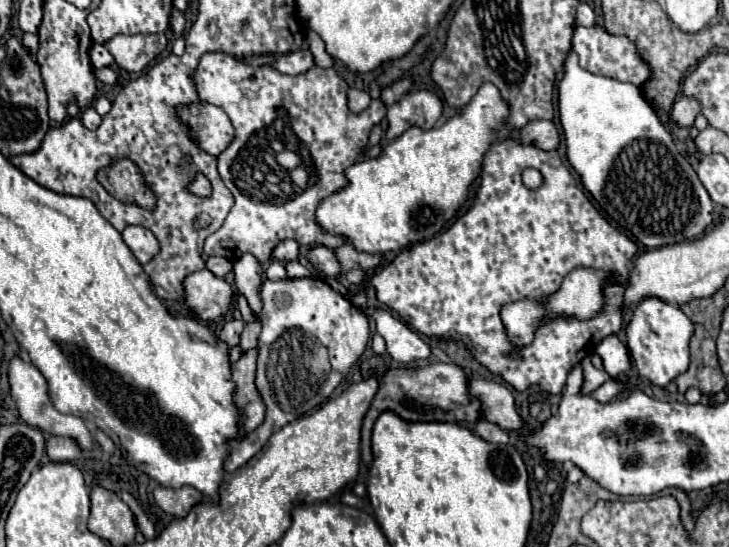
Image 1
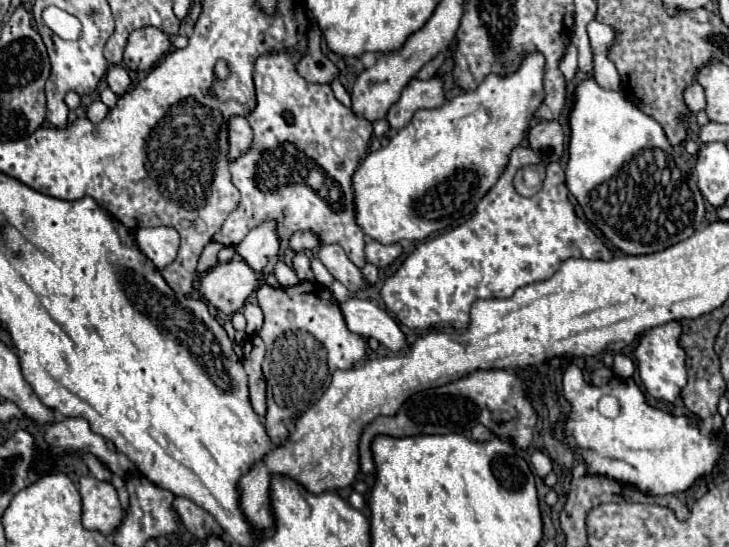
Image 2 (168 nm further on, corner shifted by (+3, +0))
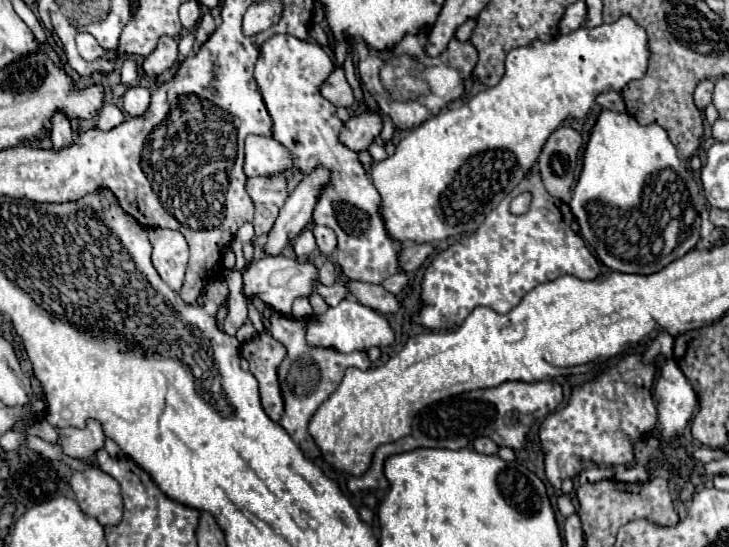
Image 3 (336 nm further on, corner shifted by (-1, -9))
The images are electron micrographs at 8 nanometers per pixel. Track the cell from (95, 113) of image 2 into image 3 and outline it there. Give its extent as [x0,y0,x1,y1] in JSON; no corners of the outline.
[97,104,123,130]

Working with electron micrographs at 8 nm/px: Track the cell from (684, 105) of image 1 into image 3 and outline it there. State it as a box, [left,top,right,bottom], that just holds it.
[693,80,713,112]

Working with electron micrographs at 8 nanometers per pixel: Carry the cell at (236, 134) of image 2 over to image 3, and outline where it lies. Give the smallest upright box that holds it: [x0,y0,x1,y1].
[245,134,291,176]

